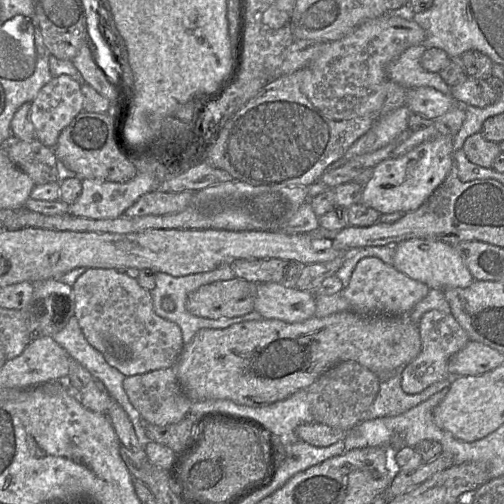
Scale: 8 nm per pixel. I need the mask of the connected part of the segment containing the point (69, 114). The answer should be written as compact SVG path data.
M68 75L54 77L41 88L31 102L30 119L36 138L54 148L61 131L83 109L81 85Z

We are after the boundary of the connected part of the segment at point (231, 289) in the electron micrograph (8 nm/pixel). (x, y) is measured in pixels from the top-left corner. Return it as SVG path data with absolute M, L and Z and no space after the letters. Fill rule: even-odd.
M235 277L199 287L189 294L187 311L208 319L233 318L254 310L257 284Z

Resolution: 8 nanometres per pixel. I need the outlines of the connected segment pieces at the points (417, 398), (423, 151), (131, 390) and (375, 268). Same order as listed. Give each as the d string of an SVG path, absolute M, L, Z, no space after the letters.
M400 372L381 379L378 394L364 414L363 421L398 416L434 394L449 387L451 378L433 383L418 394L407 394L401 388Z
M437 134L433 139L419 144L399 158L389 158L380 162L373 168L372 177L364 185L361 203L376 209L381 215L394 212L409 213L417 210L449 174L453 164L453 142L453 136Z
M174 368L125 377L123 388L140 416L152 425L165 426L184 419L189 414L193 401L184 393Z
M366 257L355 267L350 282L341 291L350 304L350 310L362 316L408 315L429 292L428 285L411 279L376 257Z

